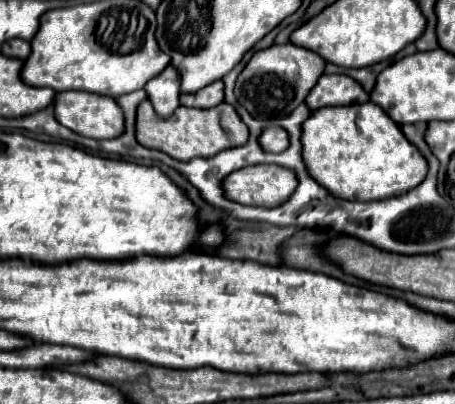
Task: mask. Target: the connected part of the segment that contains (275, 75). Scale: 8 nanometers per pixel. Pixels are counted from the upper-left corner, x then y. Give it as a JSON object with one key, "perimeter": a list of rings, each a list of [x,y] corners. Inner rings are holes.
{"perimeter":[[[283,44],[283,46],[269,46],[265,50],[257,50],[247,66],[241,70],[235,82],[235,96],[241,106],[247,108],[247,112],[253,118],[261,120],[271,120],[271,118],[283,118],[285,114],[291,114],[305,96],[309,94],[311,86],[315,86],[317,78],[323,74],[325,60],[307,50],[299,48],[293,44]]]}

